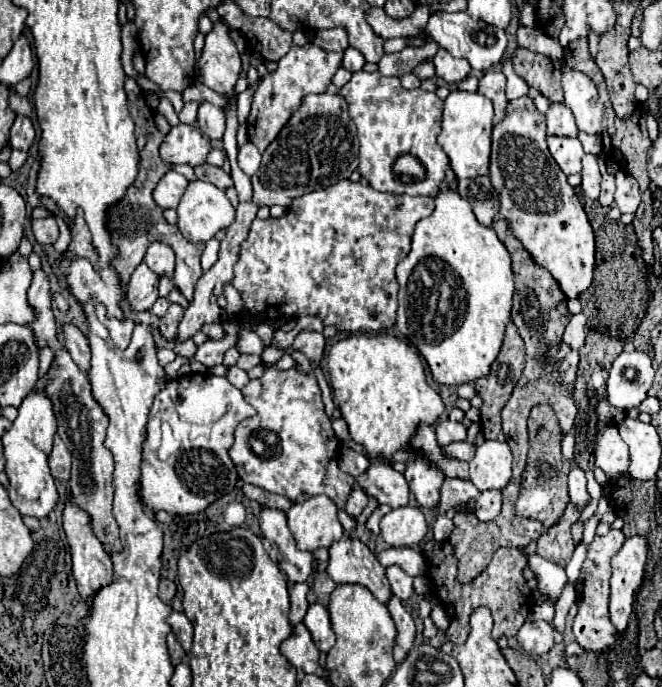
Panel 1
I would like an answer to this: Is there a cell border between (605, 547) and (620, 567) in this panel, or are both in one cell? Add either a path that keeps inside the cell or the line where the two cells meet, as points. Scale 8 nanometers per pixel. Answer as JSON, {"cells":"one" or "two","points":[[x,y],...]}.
{"cells":"two","points":[[618,633],[618,630],[611,622],[608,609],[610,598],[609,578],[611,577],[612,557],[623,547],[626,538]]}

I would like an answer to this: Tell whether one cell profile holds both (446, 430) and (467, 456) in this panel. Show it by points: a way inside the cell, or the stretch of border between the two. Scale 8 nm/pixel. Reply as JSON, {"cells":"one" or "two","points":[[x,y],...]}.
{"cells":"two","points":[[440,447],[446,446],[451,442],[463,441],[467,439]]}

